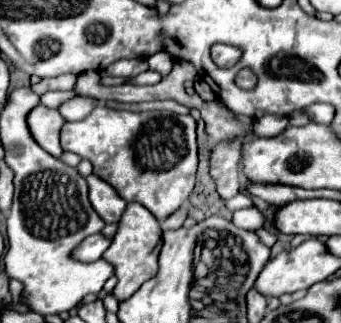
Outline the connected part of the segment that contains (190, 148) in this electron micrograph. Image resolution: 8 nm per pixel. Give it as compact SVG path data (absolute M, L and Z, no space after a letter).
M95 106L95 110L79 120L79 122L67 122L61 130L61 146L69 152L79 154L81 158L87 158L93 164L93 172L101 176L105 182L109 182L119 196L127 202L139 202L143 204L153 216L159 220L173 214L191 194L195 186L195 174L197 174L197 124L187 114L179 116L173 112L123 112L123 110L111 110L107 106Z

